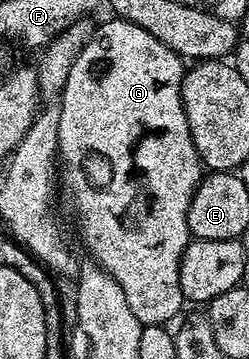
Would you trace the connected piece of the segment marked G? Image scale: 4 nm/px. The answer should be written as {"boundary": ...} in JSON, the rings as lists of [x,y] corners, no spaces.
{"boundary":[[[113,16],[111,20],[104,21],[101,25],[97,24],[93,28],[91,39],[86,43],[86,47],[82,47],[78,59],[74,59],[74,67],[70,67],[70,79],[66,79],[64,92],[59,96],[62,117],[58,128],[60,145],[58,161],[61,166],[64,164],[64,189],[72,196],[72,205],[76,208],[76,221],[80,224],[80,237],[88,248],[87,256],[97,265],[101,265],[115,279],[118,287],[122,287],[122,295],[126,295],[126,303],[130,303],[130,311],[138,315],[141,325],[168,325],[179,315],[180,308],[186,305],[186,298],[180,286],[180,260],[190,240],[188,231],[190,203],[197,185],[202,180],[200,157],[196,154],[186,111],[180,98],[186,61],[166,43],[160,42],[154,35],[150,35],[150,31],[144,30],[137,23],[124,21],[118,16]]]}

